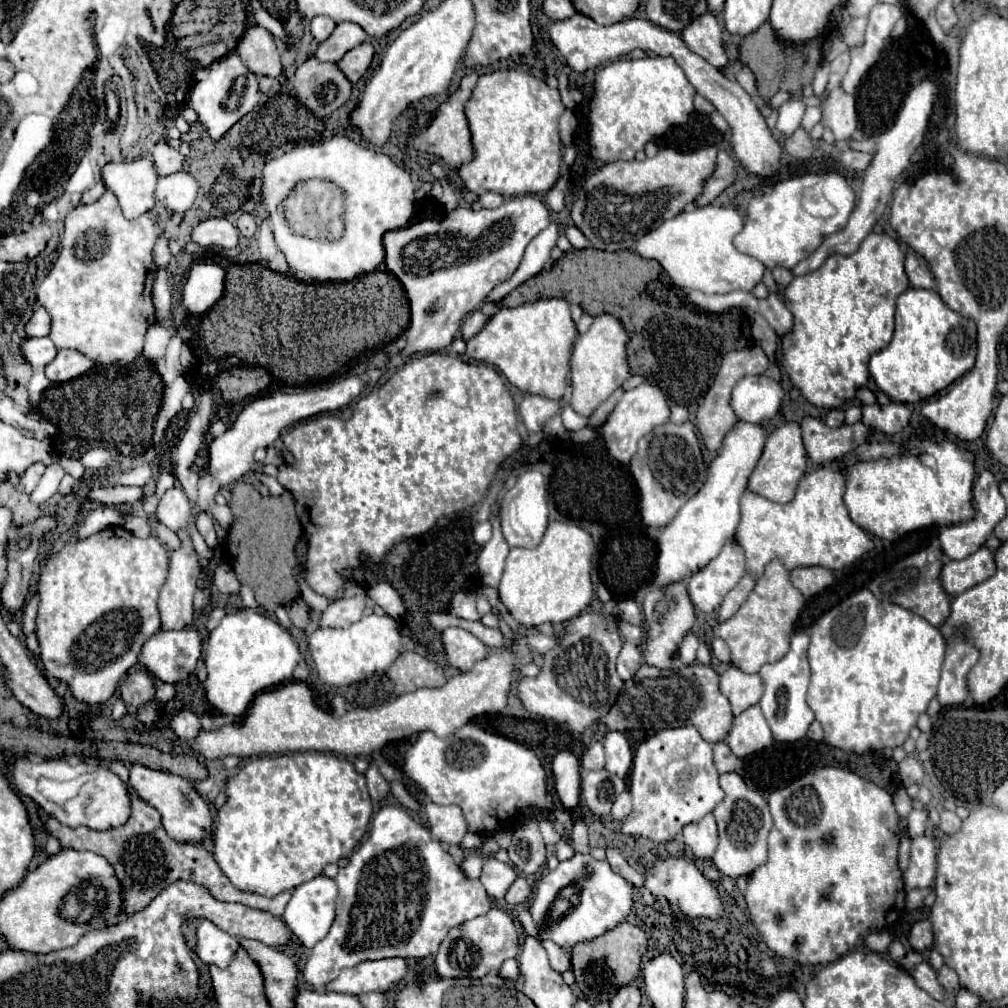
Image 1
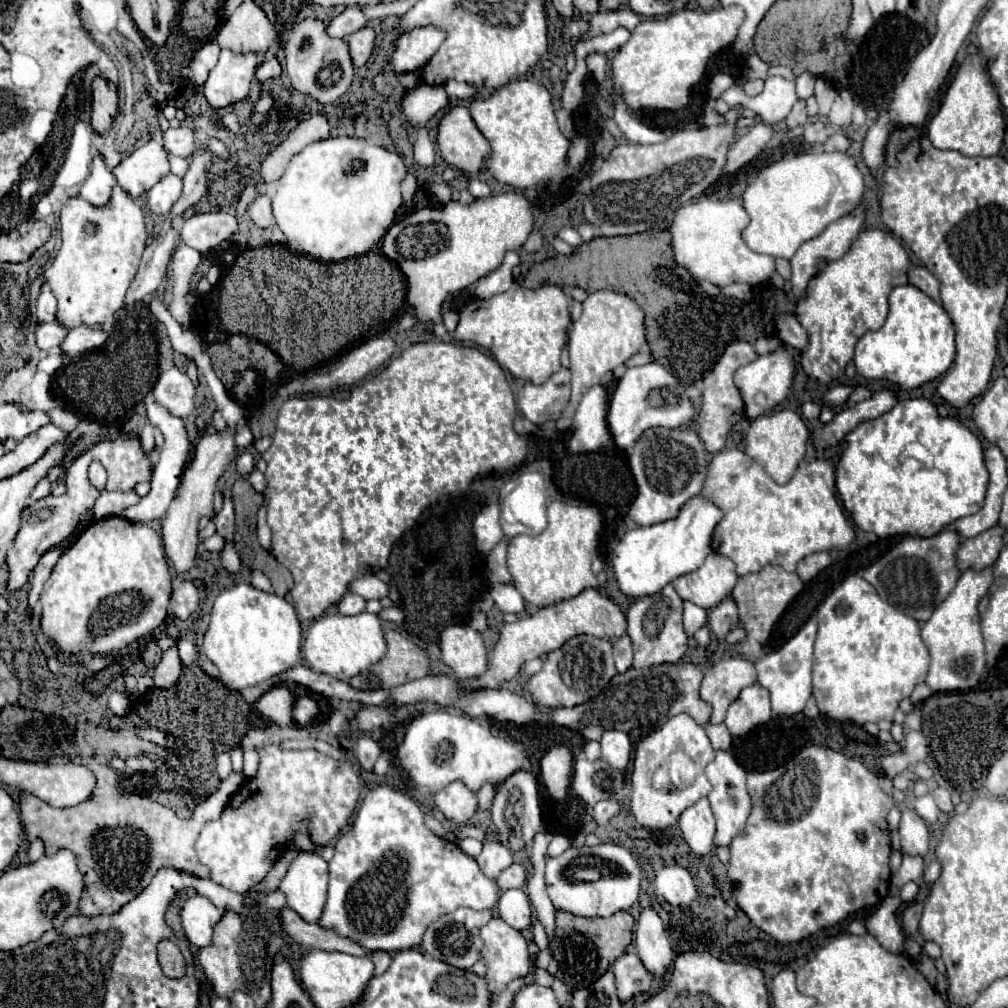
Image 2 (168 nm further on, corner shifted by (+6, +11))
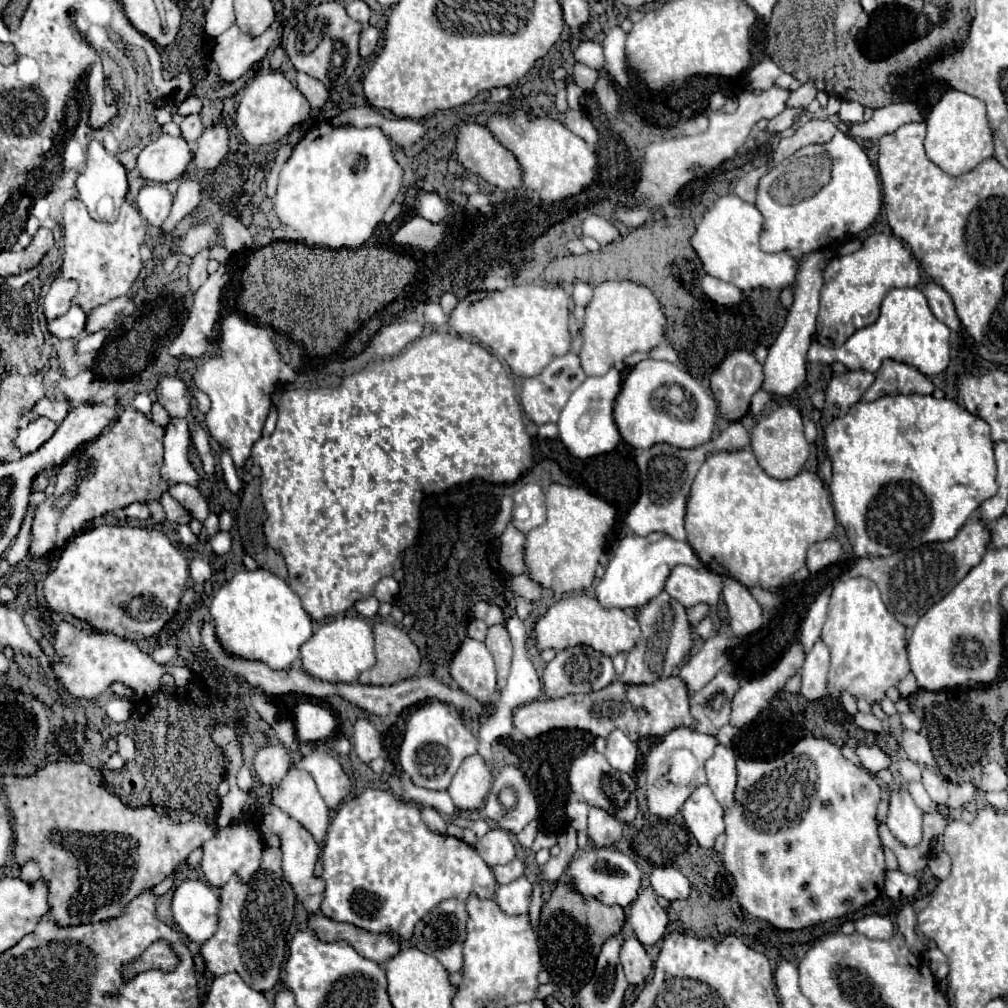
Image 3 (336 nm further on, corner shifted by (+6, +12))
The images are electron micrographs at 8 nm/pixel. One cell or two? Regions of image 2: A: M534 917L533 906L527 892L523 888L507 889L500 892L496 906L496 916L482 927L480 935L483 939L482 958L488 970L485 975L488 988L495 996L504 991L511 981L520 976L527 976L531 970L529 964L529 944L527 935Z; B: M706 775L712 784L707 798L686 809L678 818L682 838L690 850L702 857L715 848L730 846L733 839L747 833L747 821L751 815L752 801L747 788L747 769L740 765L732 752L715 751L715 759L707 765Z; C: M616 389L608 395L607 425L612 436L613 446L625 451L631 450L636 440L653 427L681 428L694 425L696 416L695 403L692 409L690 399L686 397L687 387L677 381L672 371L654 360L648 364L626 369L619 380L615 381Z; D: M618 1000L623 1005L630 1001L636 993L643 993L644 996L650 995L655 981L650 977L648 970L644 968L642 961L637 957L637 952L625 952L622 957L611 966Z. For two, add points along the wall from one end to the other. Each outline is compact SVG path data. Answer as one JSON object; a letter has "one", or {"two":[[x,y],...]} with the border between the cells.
{"A":{"two":[[496,915],[511,926],[525,933]]},"B":{"two":[[707,797],[715,820],[715,833],[712,839],[712,846],[714,848]]},"C":"one","D":"one"}

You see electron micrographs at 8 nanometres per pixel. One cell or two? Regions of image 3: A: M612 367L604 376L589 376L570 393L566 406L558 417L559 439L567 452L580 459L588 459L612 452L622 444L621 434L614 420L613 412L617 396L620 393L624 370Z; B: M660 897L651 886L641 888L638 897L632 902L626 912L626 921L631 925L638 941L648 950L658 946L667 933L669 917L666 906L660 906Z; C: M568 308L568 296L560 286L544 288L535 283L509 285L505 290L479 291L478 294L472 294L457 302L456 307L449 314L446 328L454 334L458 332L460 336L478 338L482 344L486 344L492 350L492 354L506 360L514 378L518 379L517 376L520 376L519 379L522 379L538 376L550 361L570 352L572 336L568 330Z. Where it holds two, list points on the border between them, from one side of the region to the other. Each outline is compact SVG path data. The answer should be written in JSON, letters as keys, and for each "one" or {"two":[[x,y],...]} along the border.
{"A":"one","B":"one","C":"one"}

